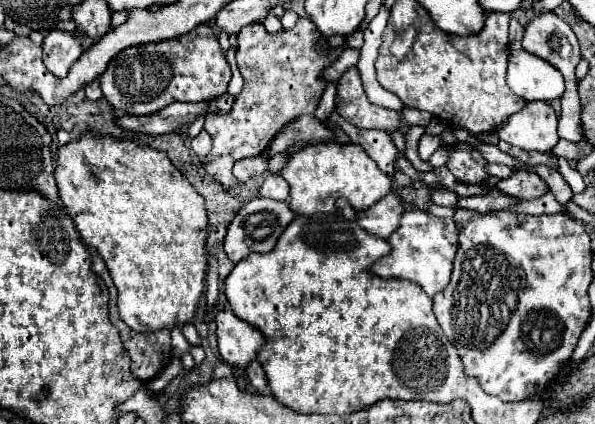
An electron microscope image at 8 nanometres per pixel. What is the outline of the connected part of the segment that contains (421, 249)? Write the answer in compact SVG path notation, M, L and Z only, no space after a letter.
M405 211L399 229L389 237L391 243L391 255L379 259L371 271L383 279L401 279L401 281L413 281L429 297L435 297L439 291L443 291L451 281L451 269L453 259L459 249L457 241L457 227L451 217L435 219L429 217L425 211Z

